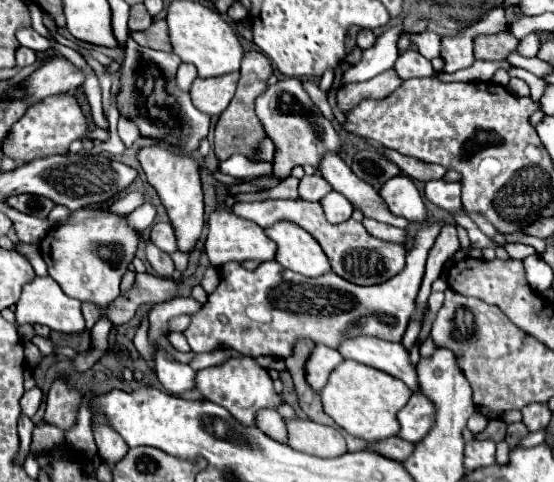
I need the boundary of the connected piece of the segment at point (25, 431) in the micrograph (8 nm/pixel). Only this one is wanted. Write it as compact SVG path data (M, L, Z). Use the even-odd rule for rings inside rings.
M21 414L21 416L19 416L19 438L21 438L21 452L19 452L19 458L17 458L17 462L19 462L19 464L23 464L25 454L29 452L29 444L31 444L31 432L33 432L33 428L35 428L33 420L31 420L29 416Z

